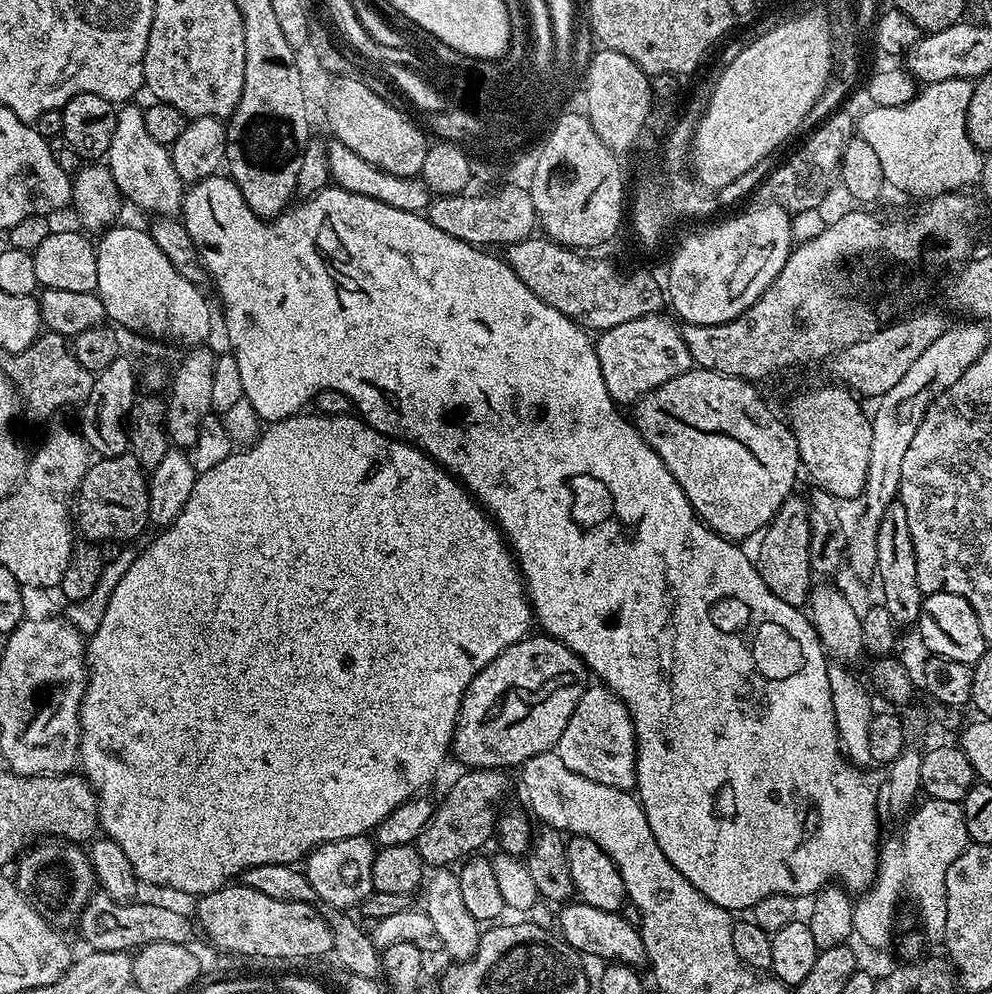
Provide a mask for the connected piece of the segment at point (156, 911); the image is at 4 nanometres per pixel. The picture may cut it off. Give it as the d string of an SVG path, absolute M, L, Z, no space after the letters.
M103 890L92 893L87 906L80 914L78 929L80 936L88 943L93 952L126 952L139 950L145 944L170 942L171 944L191 945L194 920L191 915L179 912L176 908L167 908L164 904L119 904L114 902Z

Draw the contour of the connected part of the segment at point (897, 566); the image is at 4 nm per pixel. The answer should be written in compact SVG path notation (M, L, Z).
M898 502L886 506L882 514L882 522L878 526L876 549L878 550L878 562L875 579L880 580L880 592L884 595L882 606L890 610L892 620L897 626L915 625L920 619L926 593L918 586L914 538L910 538L910 522L906 518L906 506Z

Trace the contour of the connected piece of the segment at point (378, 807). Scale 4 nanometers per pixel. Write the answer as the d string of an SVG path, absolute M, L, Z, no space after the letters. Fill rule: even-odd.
M297 414L297 415L294 415L294 416L287 416L287 418L285 418L285 420L278 420L278 421L275 421L275 422L272 422L272 423L269 423L269 424L268 424L268 425L267 425L267 427L265 427L265 428L264 428L264 429L263 429L263 431L261 431L261 432L260 432L260 434L259 434L259 437L258 437L258 439L257 439L257 440L256 440L256 441L255 441L255 442L252 442L252 443L249 443L249 444L248 444L248 445L247 445L247 446L244 446L244 447L241 447L241 448L240 448L240 449L239 449L239 450L234 450L234 451L232 451L232 453L230 453L230 454L229 454L229 456L227 456L227 457L226 457L226 459L224 459L224 461L223 461L223 462L222 462L222 463L221 463L221 464L220 464L220 465L218 465L218 466L214 466L214 470L206 470L206 471L205 471L205 472L202 472L202 473L199 473L199 475L197 475L197 477L196 477L196 481L195 481L195 482L194 482L194 490L190 490L190 498L186 498L186 506L182 506L182 514L178 514L178 518L177 518L177 519L176 519L176 521L175 521L175 522L173 522L173 523L172 523L172 524L171 524L171 525L170 525L170 526L169 526L169 528L165 528L165 529L163 529L163 531L161 531L161 532L160 532L160 533L159 533L159 535L160 535L160 537L158 537L158 538L157 538L157 540L156 540L156 541L154 541L154 542L153 542L153 544L152 544L152 545L150 545L150 546L149 546L149 548L148 548L148 546L147 546L147 547L145 547L145 548L144 548L144 549L143 549L143 551L141 551L141 553L140 553L140 556L139 556L139 557L138 557L138 558L137 558L137 560L136 560L136 561L135 561L135 562L134 562L134 564L133 564L133 565L132 565L132 566L130 566L130 570L128 570L128 571L127 571L127 572L126 572L126 574L125 574L125 577L124 577L124 578L122 578L122 580L121 580L121 581L120 581L120 583L118 583L118 586L116 586L116 587L115 587L115 589L114 589L114 592L113 592L113 593L111 593L111 594L110 594L110 596L109 596L109 604L108 604L108 605L107 605L107 606L106 606L106 607L105 607L105 614L104 614L104 615L102 615L102 622L101 622L101 625L100 625L100 626L98 626L98 628L97 628L97 630L96 630L96 632L95 632L95 633L93 633L93 634L92 634L92 635L91 635L91 636L90 636L90 639L89 639L89 640L88 640L88 641L87 641L87 644L86 644L86 667L87 667L87 670L88 670L88 685L87 685L87 686L86 686L86 690L85 690L85 691L84 691L84 697L83 697L83 698L82 698L82 702L81 702L81 703L80 703L80 759L79 759L79 761L78 761L78 764L79 764L79 767L80 767L80 768L81 768L81 769L82 769L82 768L83 768L83 767L84 767L84 769L82 769L82 772L83 772L83 775L84 775L84 776L85 776L85 777L86 777L86 779L87 779L87 781L88 781L88 783L89 783L89 784L91 784L91 785L92 785L92 789L94 789L94 790L95 790L95 791L96 791L96 797L98 797L98 799L99 799L99 800L100 800L100 828L101 828L101 829L102 829L102 832L103 832L103 835L104 835L104 836L105 836L105 837L107 837L107 839L110 839L110 840L113 840L113 841L114 841L114 842L118 842L118 846L122 846L122 850L123 850L123 851L124 851L124 853L125 853L125 854L126 854L126 858L130 858L130 866L131 866L131 867L132 867L132 869L133 869L133 870L134 870L134 874L135 874L135 875L136 875L136 878L137 878L137 881L140 881L140 882L143 882L143 883L144 883L144 880L145 880L145 882L146 882L146 883L148 883L148 884L157 884L157 886L158 886L158 887L160 887L160 888L168 888L168 887L172 887L172 888L173 888L173 890L174 890L174 891L176 891L176 892L185 892L185 894L186 894L186 895L188 895L188 896L192 896L192 897L191 897L191 898L199 898L199 897L202 897L202 896L204 896L204 895L205 895L205 894L207 894L207 893L208 893L208 892L217 892L217 891L218 891L218 890L219 890L219 889L220 889L220 888L222 888L222 887L225 887L225 885L227 885L227 884L228 884L228 883L229 883L229 882L232 882L232 881L235 881L235 880L236 880L236 879L237 879L237 877L239 877L239 875L240 875L240 873L241 873L241 872L244 872L244 871L246 871L246 870L247 870L247 869L248 869L248 868L249 868L249 867L250 867L250 866L262 866L262 865L263 865L263 864L290 864L290 865L295 865L295 864L296 864L296 863L297 863L297 862L300 862L300 861L303 861L303 860L304 860L304 859L305 859L305 857L307 857L307 855L308 855L308 853L309 853L309 852L311 852L311 851L312 851L312 849L313 849L313 848L315 848L315 847L316 847L316 845L317 845L317 844L325 844L325 843L326 843L326 842L330 842L330 841L331 841L331 840L341 840L341 839L342 839L342 838L350 838L350 837L351 837L351 836L362 836L362 835L365 835L365 834L368 834L368 833L371 833L371 832L372 832L372 831L373 831L373 830L375 830L375 828L377 828L377 826L378 826L378 825L379 825L379 824L380 824L380 823L381 823L381 822L382 822L382 818L386 818L386 817L387 817L387 816L389 816L389 814L391 814L391 813L392 813L392 812L393 812L393 811L394 811L394 809L395 809L395 808L397 808L397 806L399 806L399 804L405 804L405 802L406 802L406 801L408 801L408 800L411 800L411 799L412 799L412 797L413 797L413 796L415 796L415 795L417 795L417 794L420 794L420 793L423 793L423 792L424 792L424 791L425 791L425 789L424 789L424 787L426 787L426 786L427 786L427 784L428 784L428 783L430 783L430 782L431 782L431 780L432 780L432 779L434 779L434 778L435 778L435 776L436 776L436 771L438 771L438 770L439 770L439 768L440 768L440 763L442 763L442 762L443 762L443 760L444 760L444 755L445 755L445 756L446 756L446 757L447 757L447 756L448 756L448 755L449 755L449 752L450 752L450 749L451 749L451 746L452 746L452 735L453 735L453 734L454 734L454 730L455 730L455 729L456 729L456 719L457 719L457 718L458 718L458 717L459 717L459 716L460 716L460 704L461 704L461 702L462 702L462 701L464 701L464 694L465 694L465 692L467 692L467 691L469 691L469 689L471 689L471 686L472 686L472 681L473 681L473 680L475 680L475 679L476 679L476 675L477 675L477 674L479 674L479 672L480 672L480 671L481 671L481 670L483 670L483 669L484 669L484 667L485 667L485 666L486 666L486 665L488 665L488 664L489 664L489 663L490 663L490 662L494 662L494 658L498 658L498 657L499 657L499 656L500 656L500 655L502 655L502 653L503 653L503 652L504 652L504 651L506 651L506 649L507 649L507 648L508 648L508 647L510 647L510 645L511 645L511 644L513 644L513 643L514 643L514 642L518 642L518 641L519 641L519 640L523 640L523 639L525 639L525 637L527 637L527 636L528 636L528 635L529 635L529 632L530 632L530 629L528 629L528 627L530 627L530 626L531 626L531 627L533 627L533 624L534 624L534 613L533 613L533 611L532 611L532 605L531 605L531 604L529 604L529 602L528 602L528 598L527 598L527 595L526 595L526 589L525 589L525 586L524 586L524 581L523 581L523 579L522 579L522 577L521 577L521 574L520 574L520 569L519 569L519 568L517 568L517 567L516 567L516 562L515 562L515 559L514 559L514 557L513 557L513 555L512 555L512 553L511 553L511 551L510 551L510 549L509 549L509 547L508 547L508 541L507 541L507 540L505 540L505 539L504 539L504 533L503 533L503 532L501 532L501 531L500 531L500 529L499 529L499 528L497 528L497 527L496 527L496 521L495 521L495 520L493 520L493 519L492 519L492 517L491 517L491 516L489 516L489 515L488 515L488 513L487 513L487 512L485 512L485 511L484 511L484 509L483 509L483 508L481 508L481 507L480 507L480 505L479 505L479 504L477 504L477 503L476 503L476 501L475 501L475 499L474 499L474 497L473 497L473 495L472 495L472 493L471 493L471 492L469 492L469 491L468 491L468 489L467 489L467 488L465 488L465 487L464 487L464 485L463 485L463 484L461 484L461 483L460 483L460 481L459 481L459 480L457 480L457 479L456 479L456 477L454 477L454 476L452 476L452 475L451 475L451 474L449 474L449 473L448 473L448 472L447 472L447 471L446 471L446 469L445 469L445 468L441 468L441 467L440 467L440 465L439 465L439 464L437 464L437 463L436 463L436 461L435 461L435 460L433 460L433 459L432 459L432 457L430 457L430 456L428 456L428 455L427 455L427 454L425 454L425 452L422 452L422 451L420 451L420 449L419 449L419 448L417 448L417 447L416 447L416 445L414 445L414 444L410 444L410 443L407 443L407 442L405 442L405 441L402 441L402 440L393 440L393 439L392 439L392 437L391 437L391 436L383 436L383 434L381 434L381 432L379 432L379 431L378 431L378 430L374 430L374 429L373 429L373 428L371 428L371 427L370 427L370 425L368 425L368 423L367 423L367 422L365 422L365 421L364 421L364 420L363 420L363 418L361 418L361 417L360 417L360 416L359 416L359 415L356 415L356 414L349 414L349 415L346 415L346 416L325 416L325 415L323 415L323 414L311 414L311 415L312 415L312 416L304 416L304 415L305 415L305 414Z

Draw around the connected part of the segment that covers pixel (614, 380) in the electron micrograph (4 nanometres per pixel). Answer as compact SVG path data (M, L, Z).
M664 314L634 318L630 322L603 329L595 337L594 343L606 390L620 406L635 405L650 390L693 367L690 350L686 350L680 328L672 325Z

